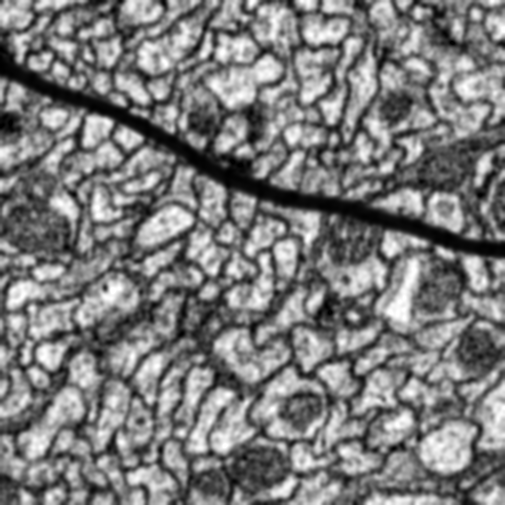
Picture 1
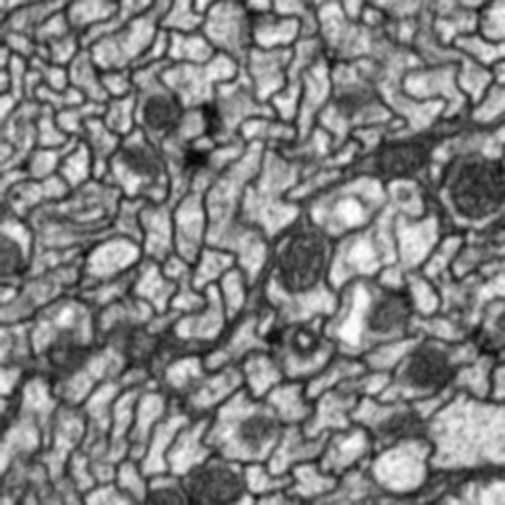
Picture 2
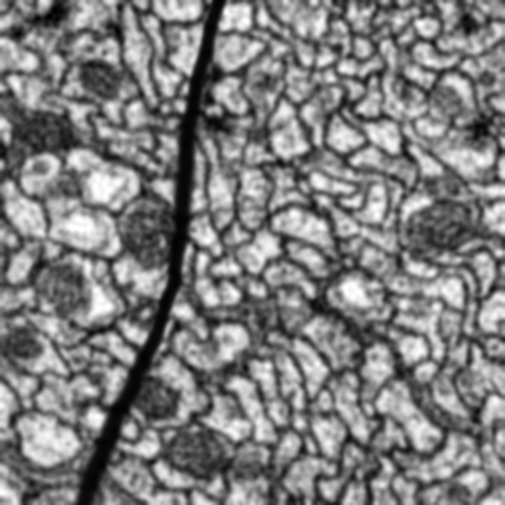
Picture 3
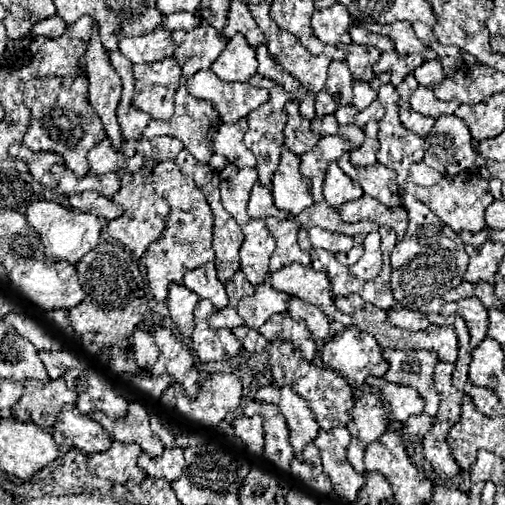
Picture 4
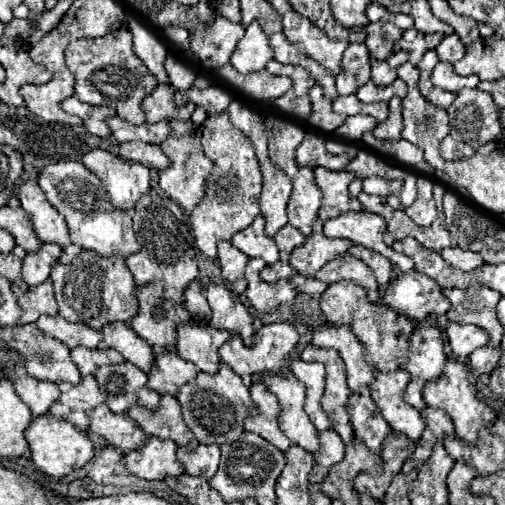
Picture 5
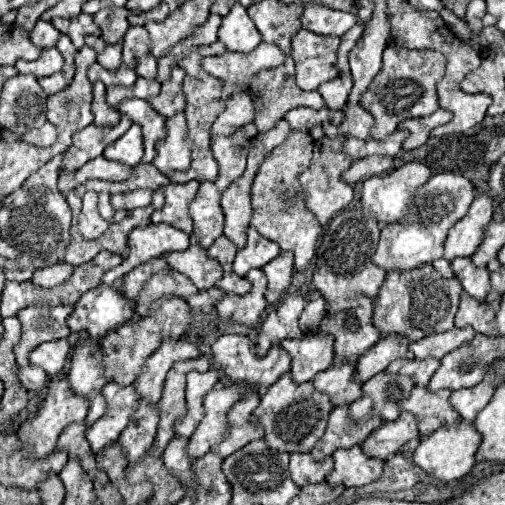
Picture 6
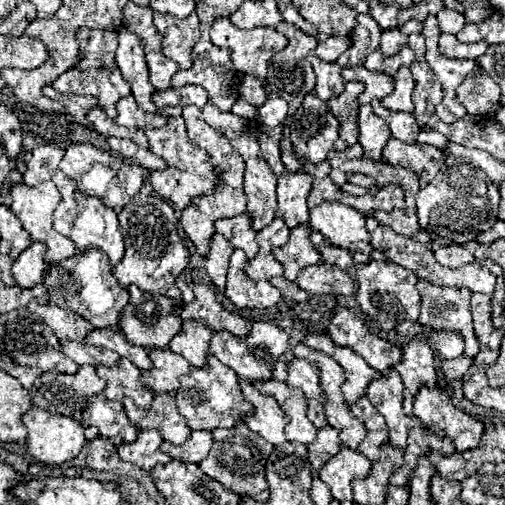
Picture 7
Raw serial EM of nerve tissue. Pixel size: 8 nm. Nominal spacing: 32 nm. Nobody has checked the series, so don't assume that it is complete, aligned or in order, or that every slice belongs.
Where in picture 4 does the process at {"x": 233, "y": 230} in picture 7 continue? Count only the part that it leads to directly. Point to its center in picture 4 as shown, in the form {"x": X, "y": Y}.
{"x": 203, "y": 281}

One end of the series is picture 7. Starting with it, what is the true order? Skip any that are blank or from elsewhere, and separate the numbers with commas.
7, 2, 1, 3, 4, 6, 5

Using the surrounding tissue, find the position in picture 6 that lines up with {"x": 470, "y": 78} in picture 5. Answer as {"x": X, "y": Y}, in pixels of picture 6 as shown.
{"x": 24, "y": 63}

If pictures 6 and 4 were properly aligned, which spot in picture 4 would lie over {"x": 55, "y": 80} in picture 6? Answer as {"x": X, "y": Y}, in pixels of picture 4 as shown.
{"x": 417, "y": 118}

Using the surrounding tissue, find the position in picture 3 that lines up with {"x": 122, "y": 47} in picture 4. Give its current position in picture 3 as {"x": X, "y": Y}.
{"x": 153, "y": 7}

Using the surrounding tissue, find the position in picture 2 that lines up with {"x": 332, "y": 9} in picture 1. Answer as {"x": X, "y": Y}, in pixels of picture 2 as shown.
{"x": 282, "y": 10}

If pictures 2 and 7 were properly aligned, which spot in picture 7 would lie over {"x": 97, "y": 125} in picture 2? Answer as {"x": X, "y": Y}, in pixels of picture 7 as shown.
{"x": 351, "y": 89}

